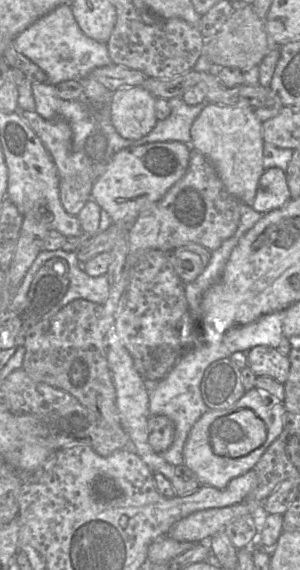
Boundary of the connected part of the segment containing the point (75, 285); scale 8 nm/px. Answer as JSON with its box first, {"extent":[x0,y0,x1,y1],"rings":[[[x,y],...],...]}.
{"extent":[49,251,109,317],"rings":[[[65,251],[65,257],[69,265],[69,287],[60,303],[49,311],[49,317],[76,299],[85,299],[102,305],[109,295],[107,275],[88,275],[83,270],[75,251]]]}

